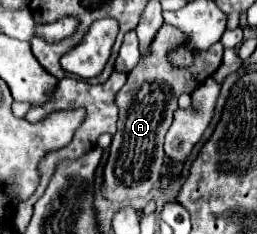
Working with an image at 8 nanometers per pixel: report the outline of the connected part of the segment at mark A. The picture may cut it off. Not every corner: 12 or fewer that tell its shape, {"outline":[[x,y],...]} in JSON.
{"outline":[[162,25],[152,53],[116,95],[118,131],[104,195],[124,203],[160,181],[178,97],[222,65],[222,43],[190,69],[166,53]]}

